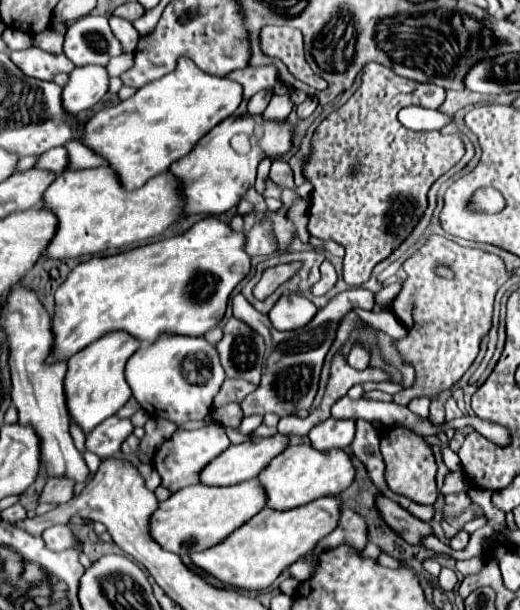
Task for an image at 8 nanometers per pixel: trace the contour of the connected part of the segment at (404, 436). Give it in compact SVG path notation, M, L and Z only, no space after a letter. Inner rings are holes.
M397 426L385 428L381 432L381 454L385 460L385 482L393 492L403 494L405 498L417 504L433 504L437 500L439 494L435 484L437 466L429 444L421 436Z

